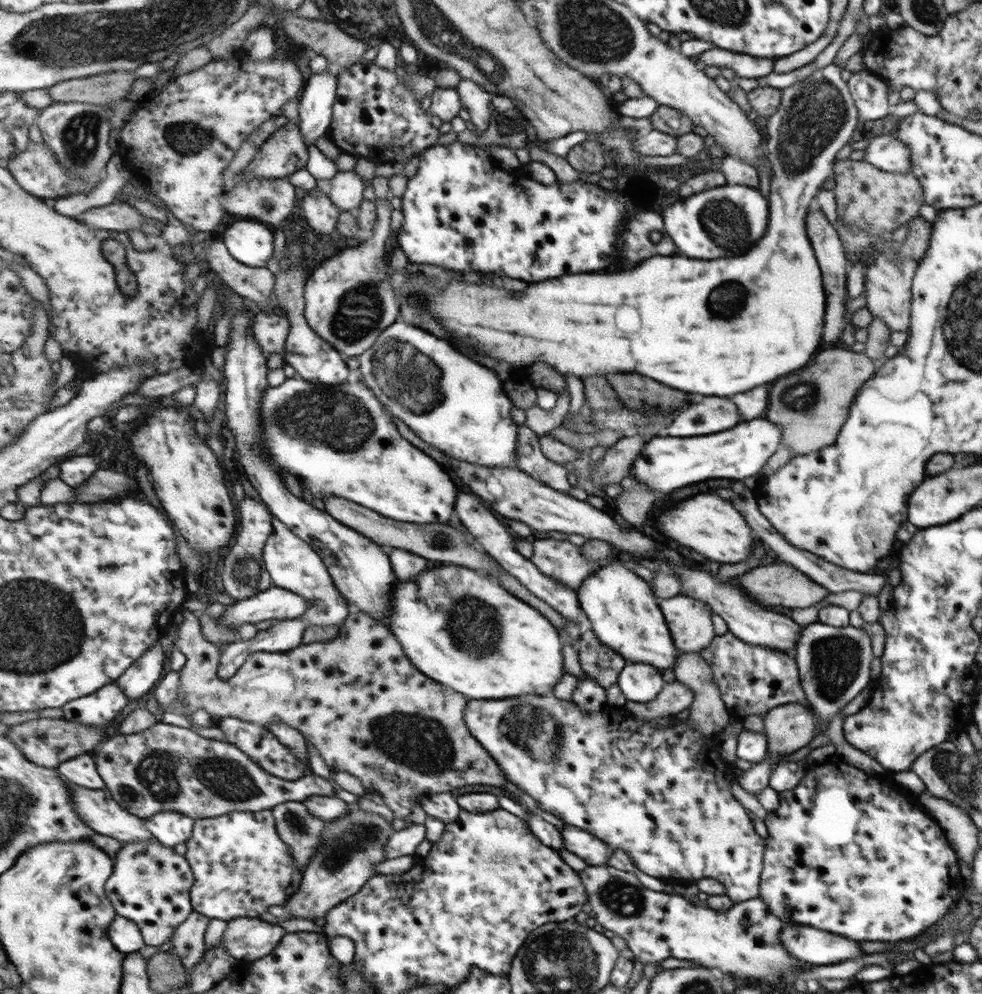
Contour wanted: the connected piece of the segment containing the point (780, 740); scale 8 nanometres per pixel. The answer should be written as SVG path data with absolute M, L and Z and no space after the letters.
M799 703L770 708L763 717L766 734L766 754L788 755L807 746L814 738L815 718L811 709Z

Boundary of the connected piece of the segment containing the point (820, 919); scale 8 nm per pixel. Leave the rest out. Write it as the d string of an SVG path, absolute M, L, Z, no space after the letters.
M822 761L814 769L805 770L804 776L794 788L780 793L778 807L772 813L767 813L762 821L767 830L767 838L764 839L766 841L766 854L763 859L760 895L757 898L766 902L770 912L782 922L810 926L857 942L894 943L898 940L911 939L927 930L947 913L951 904L955 904L959 900L961 890L965 888L965 881L961 880L961 874L957 868L957 858L955 858L953 850L947 846L945 836L939 830L939 826L933 822L933 819L929 820L921 812L921 806L916 796L903 790L901 786L895 785L893 781L889 782L885 779L884 782L879 782L878 777L867 778L861 770L857 770L856 767L851 768L851 766L847 766L847 763L832 764L828 761Z

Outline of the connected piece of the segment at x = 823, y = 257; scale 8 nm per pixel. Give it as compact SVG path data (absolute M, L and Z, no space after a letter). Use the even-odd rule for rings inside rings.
M814 205L810 207L807 214L807 236L811 236L810 244L815 244L815 256L819 256L819 268L823 268L822 284L827 284L827 328L823 328L823 340L827 340L828 345L839 344L840 334L844 327L845 304L846 304L846 269L845 253L842 242L821 211Z

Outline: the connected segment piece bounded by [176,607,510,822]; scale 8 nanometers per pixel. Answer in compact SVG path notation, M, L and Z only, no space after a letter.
M183 607L180 609L184 616L184 622L179 624L179 642L177 648L187 658L185 665L180 669L181 680L178 688L178 702L176 706L177 713L181 712L184 707L183 703L193 714L196 710L206 710L215 719L233 718L244 721L254 722L269 728L270 724L288 724L293 728L300 730L306 742L309 745L315 745L322 754L321 758L334 770L341 770L350 773L358 778L363 784L365 790L376 792L380 795L385 804L393 810L393 816L404 821L409 821L413 806L420 804L423 797L431 794L439 794L448 792L453 788L461 788L461 786L469 786L474 784L486 784L503 788L505 784L509 784L510 778L503 772L501 765L495 760L494 756L476 739L465 722L465 706L467 706L468 698L464 694L453 690L439 681L433 680L427 676L422 670L418 669L414 662L411 662L407 656L403 645L399 644L399 640L394 636L394 632L387 626L375 620L375 617L369 616L366 612L354 609L344 623L340 625L339 636L334 640L327 642L313 642L311 644L299 644L293 650L287 652L254 652L248 655L243 668L233 675L233 678L223 679L218 675L220 660L222 659L222 650L219 650L217 643L211 643L205 639L205 635L201 632L201 624L199 624L199 613L189 611Z

